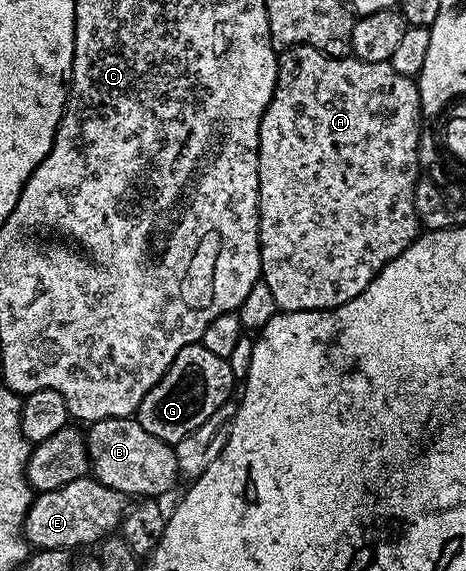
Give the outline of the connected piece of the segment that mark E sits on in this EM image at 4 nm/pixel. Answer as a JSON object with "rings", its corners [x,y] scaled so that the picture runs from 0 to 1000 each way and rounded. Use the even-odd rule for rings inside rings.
{"rings":[[[187,830],[146,844],[146,851],[129,851],[129,858],[79,863],[56,895],[52,937],[58,954],[82,963],[92,960],[165,963],[174,953],[202,956],[230,939],[251,933],[273,895],[273,870],[223,851],[212,841],[202,839],[200,832]]]}

